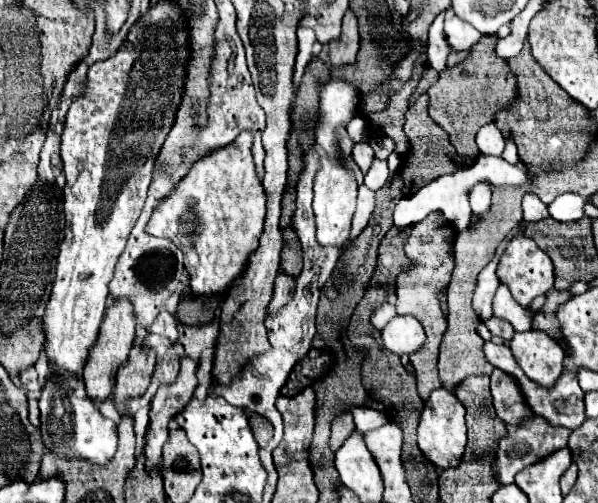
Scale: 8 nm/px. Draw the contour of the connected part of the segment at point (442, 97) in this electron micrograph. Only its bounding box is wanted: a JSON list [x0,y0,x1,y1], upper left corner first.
[428,34,516,156]

